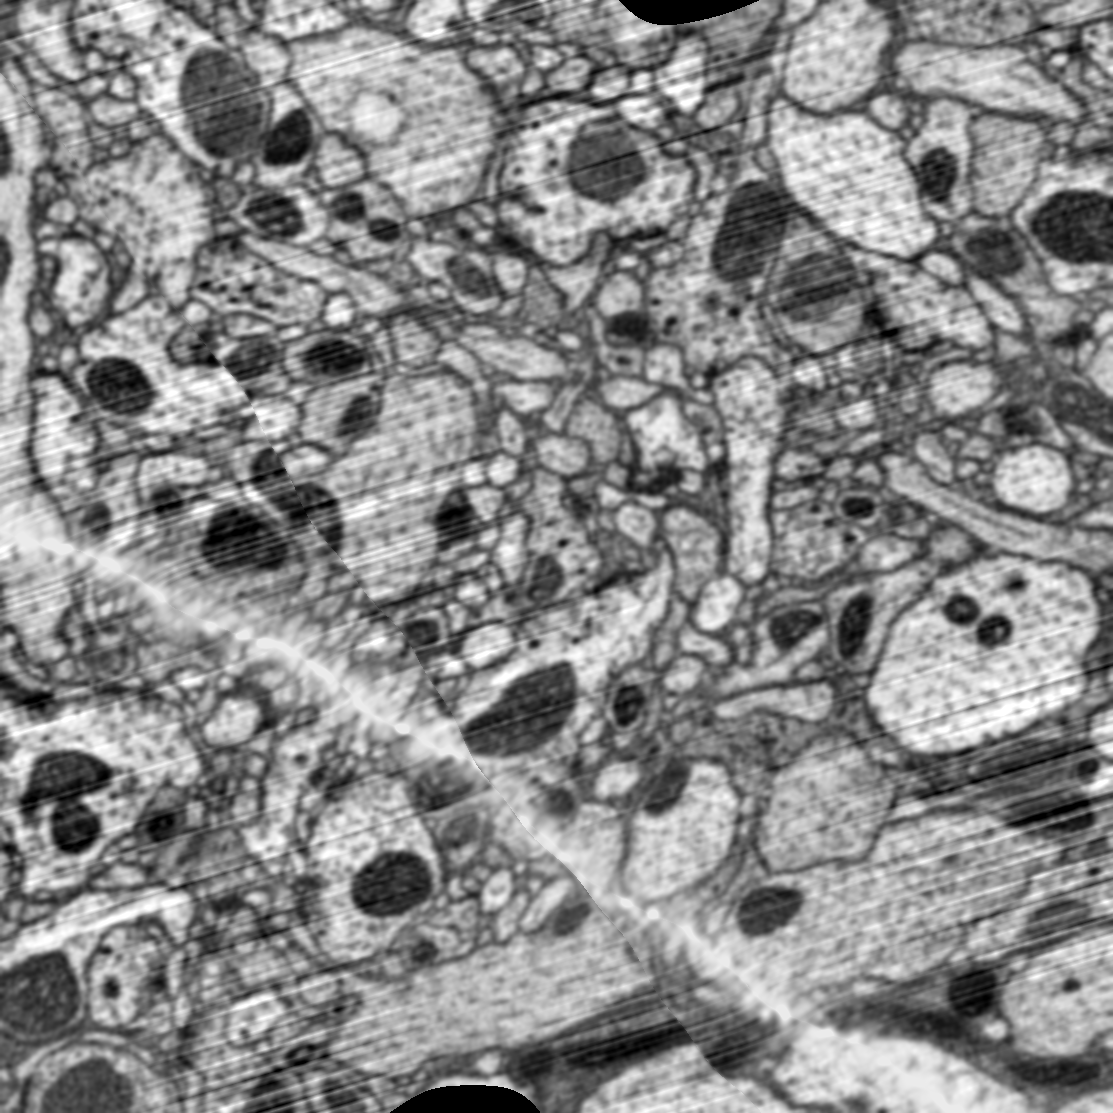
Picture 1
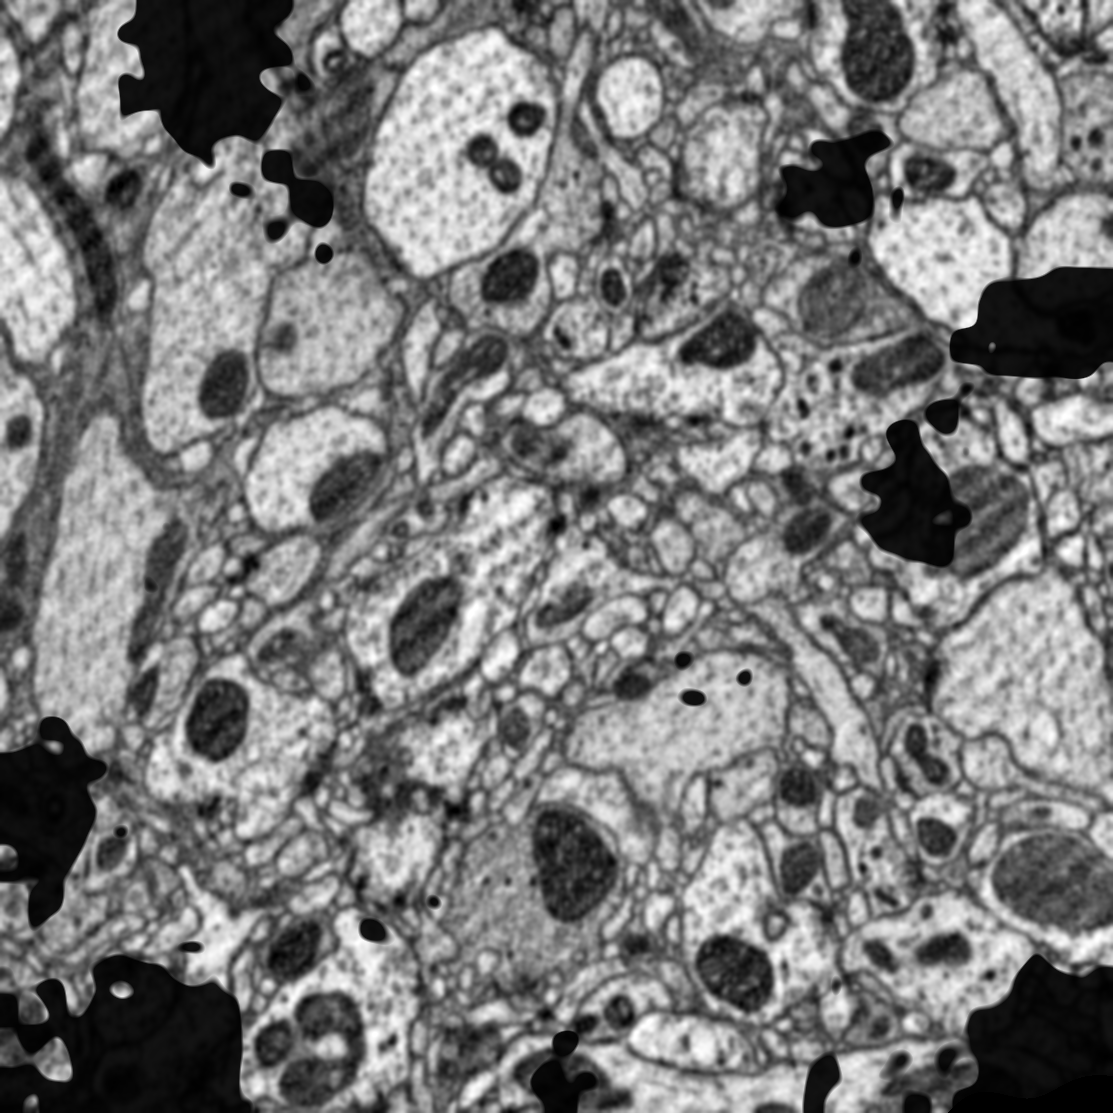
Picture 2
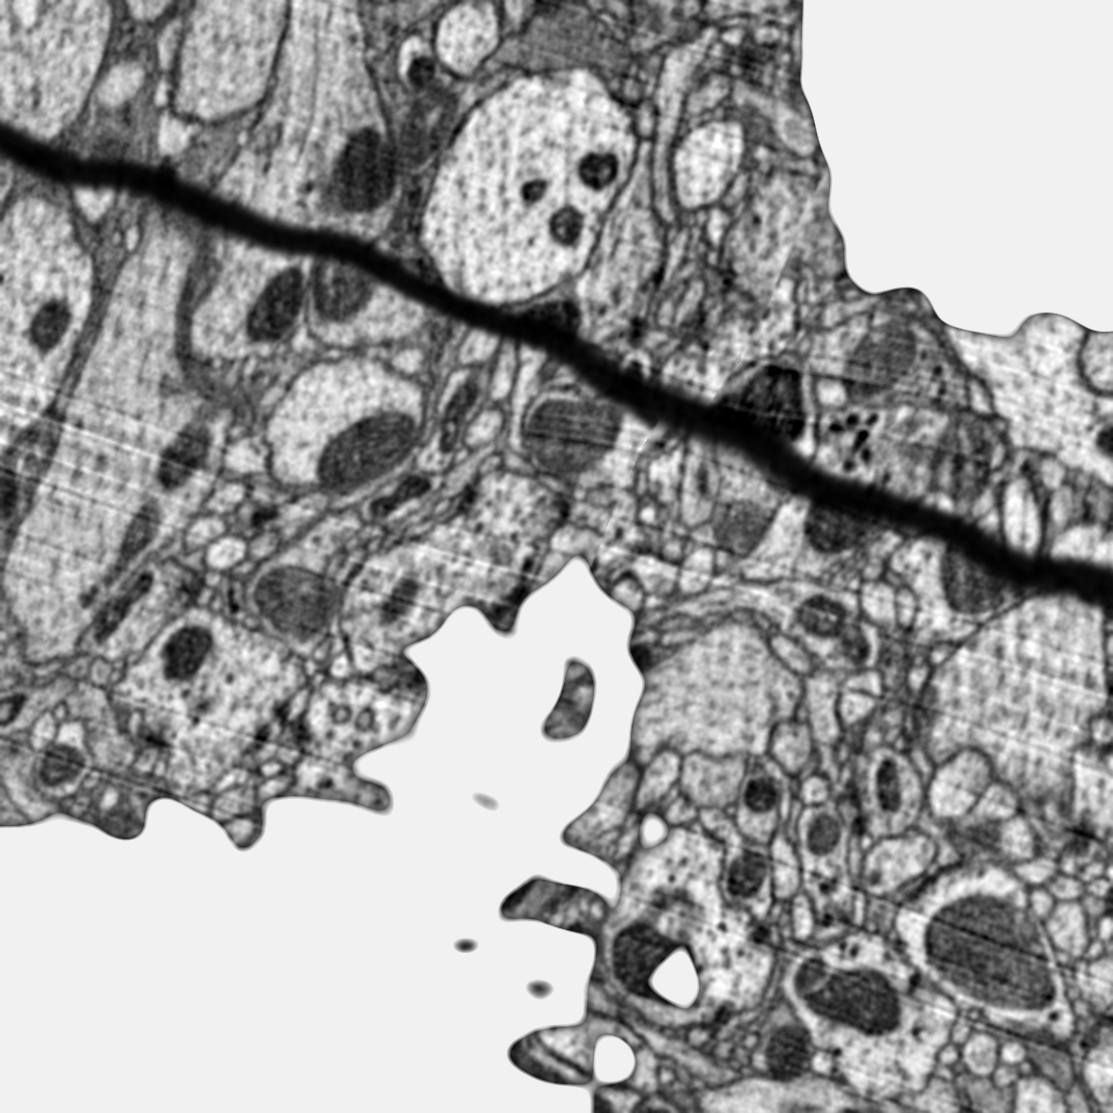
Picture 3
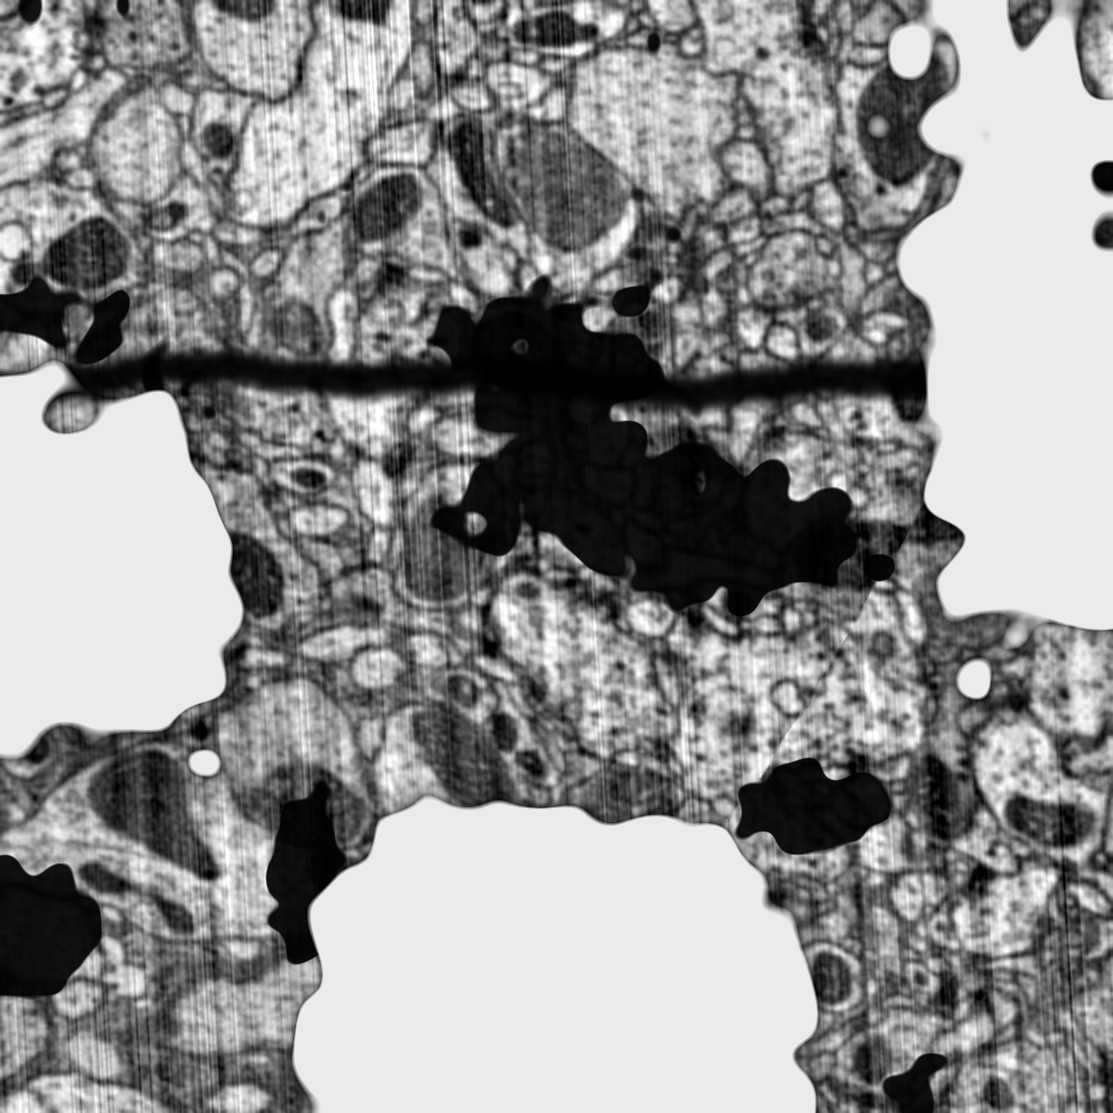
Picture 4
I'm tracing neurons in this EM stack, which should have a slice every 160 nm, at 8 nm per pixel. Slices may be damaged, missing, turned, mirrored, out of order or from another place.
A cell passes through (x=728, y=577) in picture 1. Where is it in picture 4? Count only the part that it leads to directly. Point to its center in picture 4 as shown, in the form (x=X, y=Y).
(x=375, y=491)

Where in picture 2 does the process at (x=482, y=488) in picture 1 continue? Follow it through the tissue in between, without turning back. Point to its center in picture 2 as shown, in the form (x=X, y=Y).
(x=629, y=642)

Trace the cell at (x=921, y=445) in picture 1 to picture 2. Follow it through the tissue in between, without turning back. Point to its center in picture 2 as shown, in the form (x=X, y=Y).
(x=634, y=192)

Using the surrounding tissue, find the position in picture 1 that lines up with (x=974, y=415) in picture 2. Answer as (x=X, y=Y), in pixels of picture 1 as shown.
(x=692, y=154)

